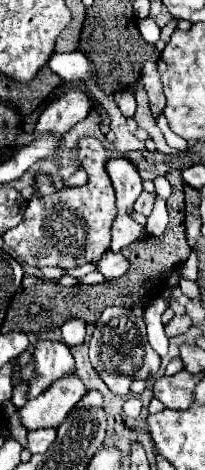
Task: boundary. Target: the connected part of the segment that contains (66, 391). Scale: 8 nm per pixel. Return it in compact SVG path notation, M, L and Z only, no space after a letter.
M77 374L65 376L51 384L47 392L19 408L21 426L27 432L33 432L37 428L57 428L65 420L67 412L71 412L71 408L75 408L75 404L85 394L87 390L83 382L77 378Z

